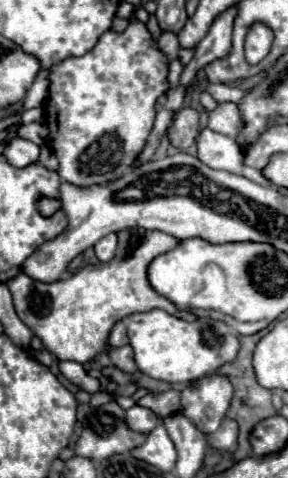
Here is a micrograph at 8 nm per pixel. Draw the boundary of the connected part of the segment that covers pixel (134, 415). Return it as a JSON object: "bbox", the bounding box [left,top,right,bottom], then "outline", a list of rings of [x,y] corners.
{"bbox":[126,405,158,433],"outline":[[[134,405],[126,411],[126,423],[132,431],[140,431],[140,433],[150,433],[156,425],[158,425],[158,415],[148,409],[148,407],[140,407]]]}

